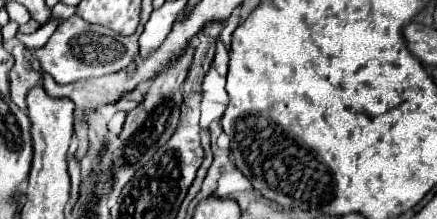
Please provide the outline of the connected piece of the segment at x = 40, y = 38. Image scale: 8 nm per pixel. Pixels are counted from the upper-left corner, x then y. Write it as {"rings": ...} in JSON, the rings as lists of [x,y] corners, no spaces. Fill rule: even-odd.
{"rings":[[[50,20],[46,24],[40,26],[34,33],[18,33],[17,38],[25,45],[26,48],[39,49],[47,43],[59,24],[60,22],[58,22],[58,20]]]}

